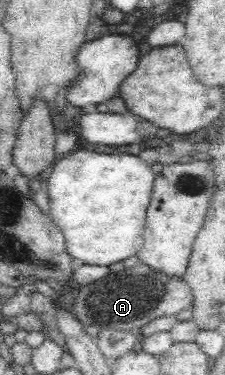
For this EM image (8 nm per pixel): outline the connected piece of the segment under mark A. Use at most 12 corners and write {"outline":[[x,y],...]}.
{"outline":[[141,262],[79,287],[85,325],[130,331],[189,309],[190,287]]}

